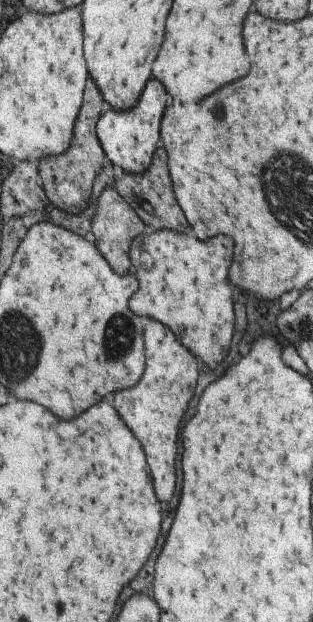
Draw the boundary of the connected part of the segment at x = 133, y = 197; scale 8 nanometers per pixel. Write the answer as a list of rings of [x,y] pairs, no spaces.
[[[163,148],[155,149],[152,161],[142,175],[123,173],[119,179],[114,181],[113,188],[127,201],[148,231],[167,229],[175,230],[177,233],[183,232],[187,228],[183,212],[179,210],[173,190],[171,190],[171,182],[169,182],[169,174],[167,174],[167,156],[165,156]]]

